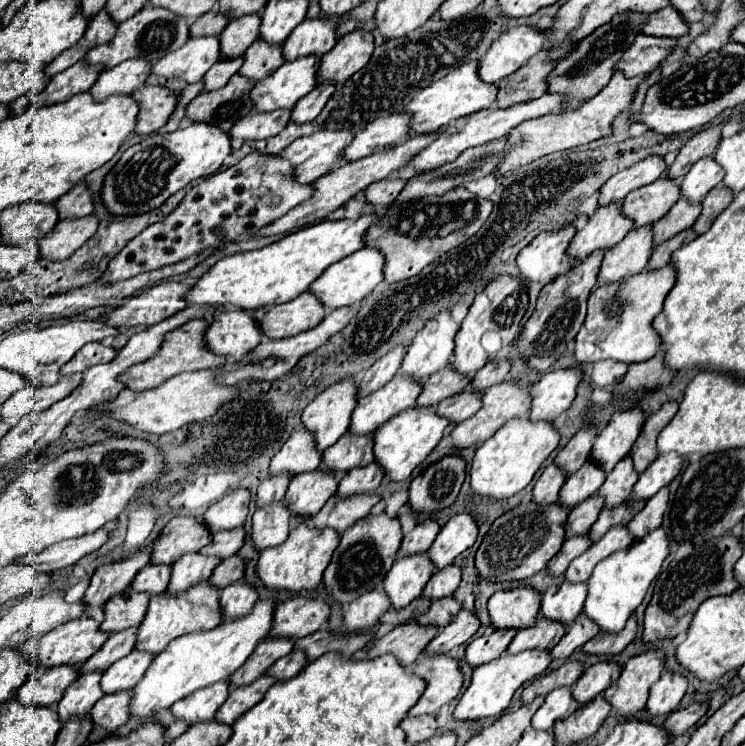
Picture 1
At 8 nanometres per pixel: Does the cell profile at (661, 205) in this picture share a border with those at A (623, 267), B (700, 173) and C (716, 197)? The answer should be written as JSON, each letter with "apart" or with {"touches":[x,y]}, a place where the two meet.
{"A":{"touches":[642,226]},"B":{"touches":[679,190]},"C":"apart"}

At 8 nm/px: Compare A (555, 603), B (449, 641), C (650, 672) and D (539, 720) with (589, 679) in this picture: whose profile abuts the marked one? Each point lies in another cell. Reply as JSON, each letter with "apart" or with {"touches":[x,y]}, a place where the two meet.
{"A":"apart","B":"apart","C":{"touches":[613,683]},"D":{"touches":[574,698]}}

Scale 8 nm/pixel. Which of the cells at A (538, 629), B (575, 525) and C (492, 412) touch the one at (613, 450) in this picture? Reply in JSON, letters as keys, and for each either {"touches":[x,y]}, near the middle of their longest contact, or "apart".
{"A":"apart","B":"apart","C":"apart"}

